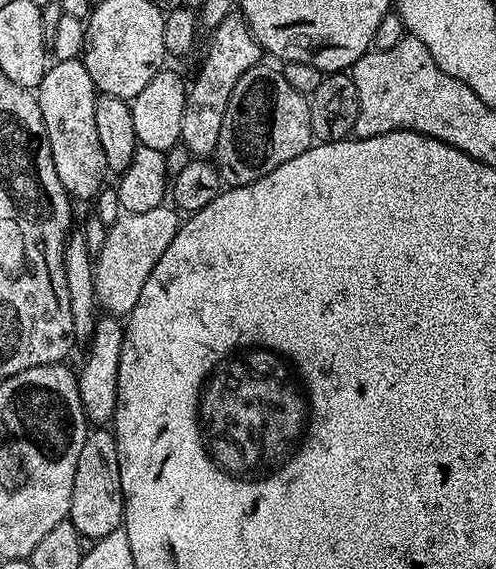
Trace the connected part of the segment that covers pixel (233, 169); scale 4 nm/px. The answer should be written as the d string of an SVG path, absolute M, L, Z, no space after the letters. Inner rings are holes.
M260 62L240 82L236 82L236 90L232 90L232 98L228 98L228 110L224 110L224 126L220 126L220 142L216 146L214 156L221 183L231 188L239 188L245 184L264 178L264 174L272 174L276 166L284 166L284 162L292 162L296 154L304 154L304 150L312 147L310 135L310 101L303 93L292 90L288 86L288 78L277 67L269 68L266 62Z

